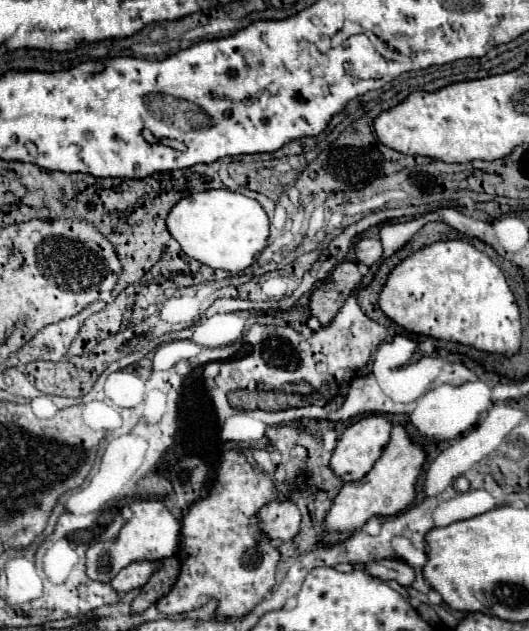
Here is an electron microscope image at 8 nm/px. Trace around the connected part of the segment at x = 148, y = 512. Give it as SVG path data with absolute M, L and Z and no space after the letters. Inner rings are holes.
M135 501L135 505L131 505L133 517L121 527L117 539L113 541L99 541L89 545L87 549L87 575L93 581L101 581L101 583L109 583L121 569L125 569L125 565L131 565L133 561L157 561L157 559L165 559L171 557L179 545L179 521L165 509L165 505L161 501ZM101 551L109 551L111 553L111 571L101 575L97 573L97 555Z

